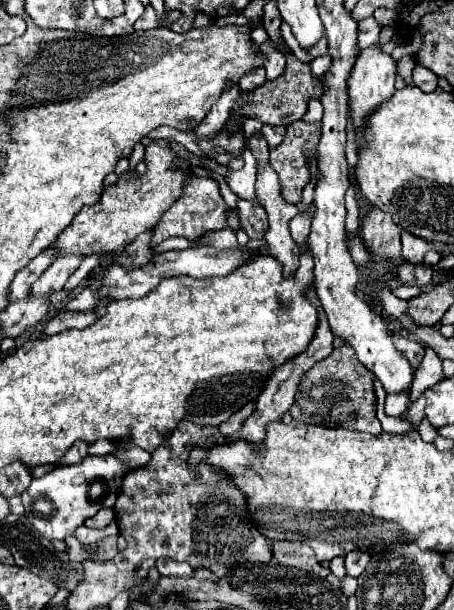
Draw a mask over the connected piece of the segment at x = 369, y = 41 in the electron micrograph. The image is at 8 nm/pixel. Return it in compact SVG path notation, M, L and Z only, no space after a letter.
M373 16L361 20L359 22L359 48L363 50L363 48L379 44L379 30L381 26L375 22Z

